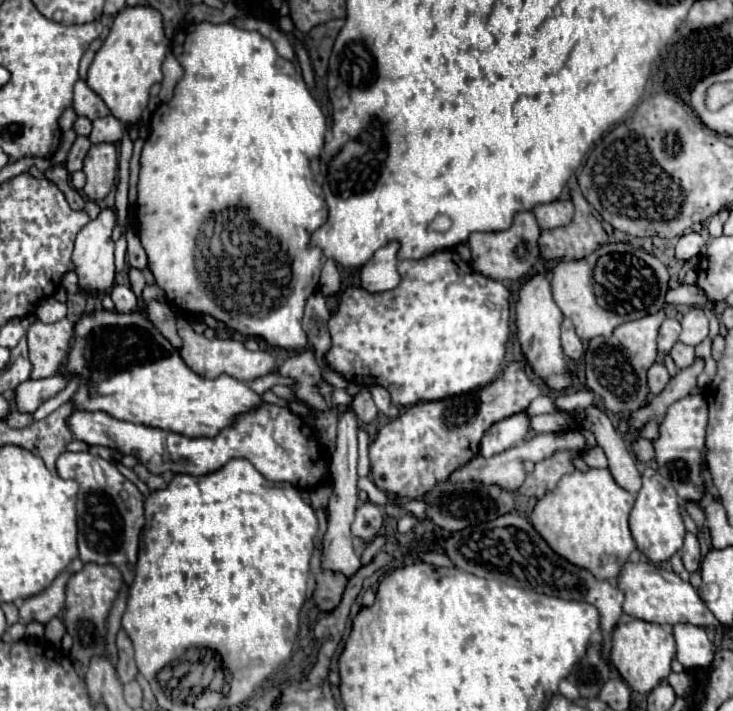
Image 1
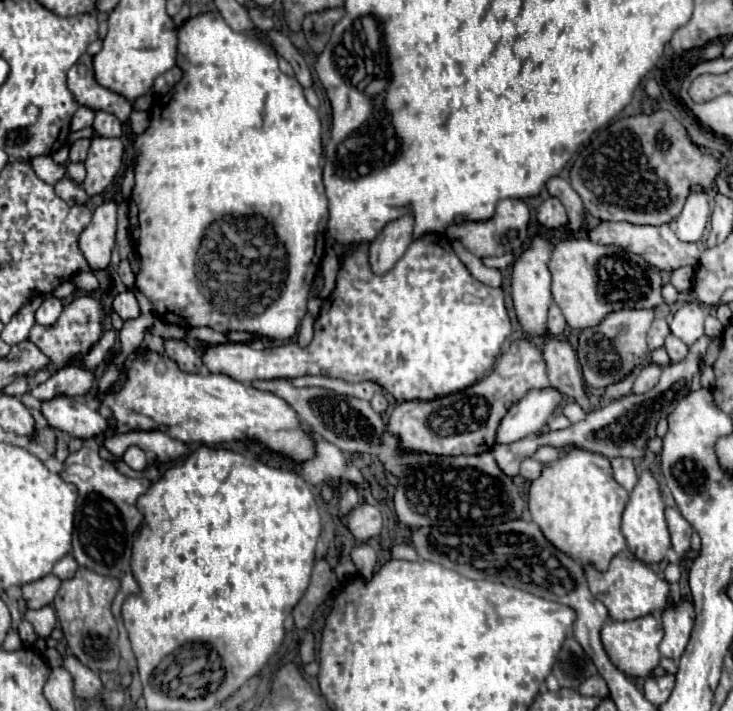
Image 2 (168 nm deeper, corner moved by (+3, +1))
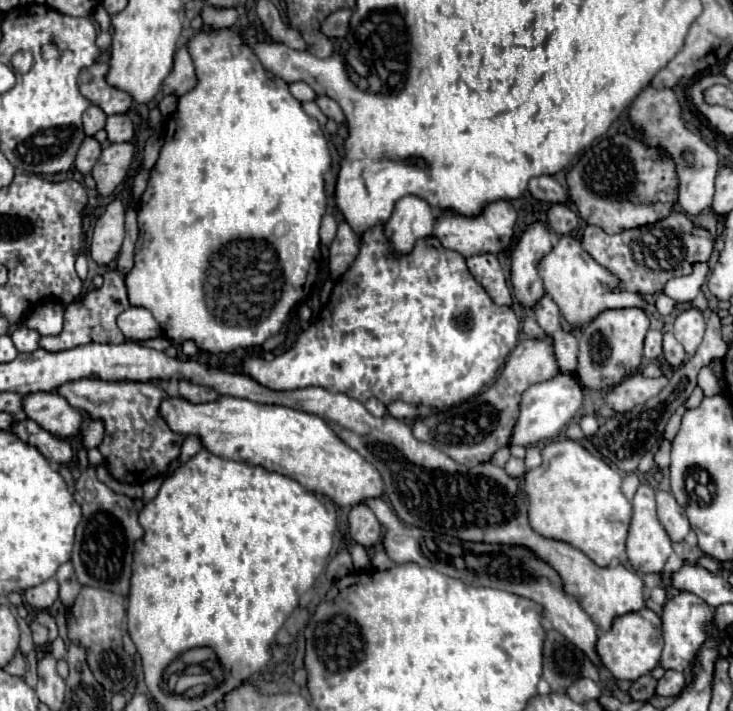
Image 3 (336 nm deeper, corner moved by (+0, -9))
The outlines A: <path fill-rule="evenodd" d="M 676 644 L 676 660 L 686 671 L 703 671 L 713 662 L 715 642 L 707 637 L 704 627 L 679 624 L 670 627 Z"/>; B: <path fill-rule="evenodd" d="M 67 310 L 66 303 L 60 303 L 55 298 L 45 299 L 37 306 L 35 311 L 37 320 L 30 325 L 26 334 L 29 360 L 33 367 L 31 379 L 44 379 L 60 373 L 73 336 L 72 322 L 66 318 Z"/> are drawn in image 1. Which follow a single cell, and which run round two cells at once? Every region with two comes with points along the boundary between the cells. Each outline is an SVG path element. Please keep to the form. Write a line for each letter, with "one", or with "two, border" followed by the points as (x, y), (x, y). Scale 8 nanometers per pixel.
A: one
B: two, border (65, 318), (54, 322), (37, 320)

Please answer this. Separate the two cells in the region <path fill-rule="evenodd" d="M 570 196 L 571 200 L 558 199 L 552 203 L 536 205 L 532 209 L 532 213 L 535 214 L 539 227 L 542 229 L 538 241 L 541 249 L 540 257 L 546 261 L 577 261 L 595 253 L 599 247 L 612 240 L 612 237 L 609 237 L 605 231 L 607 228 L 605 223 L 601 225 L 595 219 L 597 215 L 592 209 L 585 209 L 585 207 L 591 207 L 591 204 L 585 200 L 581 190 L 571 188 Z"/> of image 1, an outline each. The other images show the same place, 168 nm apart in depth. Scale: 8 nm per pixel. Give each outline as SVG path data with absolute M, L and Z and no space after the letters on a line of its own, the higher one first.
M571 188L570 196L575 207L575 214L571 223L562 227L542 230L539 238L538 242L541 249L540 257L546 261L577 261L578 259L587 257L587 255L591 255L591 253L595 253L599 247L612 240L612 237L609 237L607 231L605 231L607 228L605 223L601 225L601 223L595 219L597 215L592 209L585 209L585 207L591 207L591 204L585 200L585 197L581 194L581 190Z
M558 199L552 203L536 205L532 209L539 227L542 230L569 225L575 214L572 200Z

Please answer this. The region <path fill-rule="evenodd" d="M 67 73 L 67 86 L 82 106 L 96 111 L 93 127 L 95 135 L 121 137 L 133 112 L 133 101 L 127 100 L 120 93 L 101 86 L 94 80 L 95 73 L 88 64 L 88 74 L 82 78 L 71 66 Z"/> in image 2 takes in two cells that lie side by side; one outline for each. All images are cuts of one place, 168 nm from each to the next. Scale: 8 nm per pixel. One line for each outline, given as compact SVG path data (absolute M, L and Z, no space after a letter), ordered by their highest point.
M88 64L88 74L82 78L76 72L76 66L71 66L67 73L67 86L82 106L88 106L94 111L110 112L123 124L128 124L133 112L133 101L127 100L120 93L101 86L94 80L95 73Z
M96 111L93 127L95 135L105 137L121 137L125 133L125 130L122 130L125 128L125 124L110 112Z

